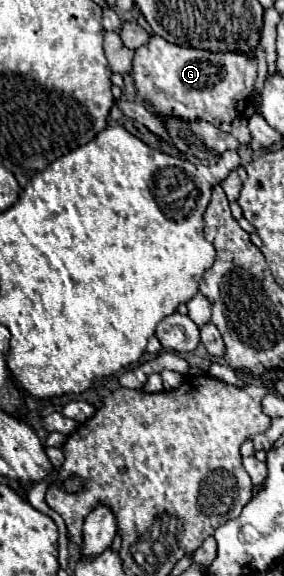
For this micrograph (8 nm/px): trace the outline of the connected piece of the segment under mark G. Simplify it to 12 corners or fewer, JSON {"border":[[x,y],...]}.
{"border":[[153,35],[131,69],[163,117],[231,123],[257,59]]}

